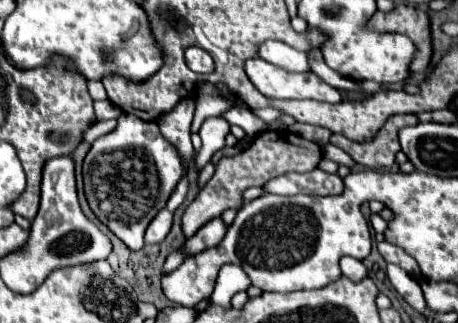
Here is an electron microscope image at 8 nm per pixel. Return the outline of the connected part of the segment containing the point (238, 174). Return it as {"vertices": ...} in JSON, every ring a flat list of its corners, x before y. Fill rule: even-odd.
{"vertices":[[291,131,261,133,259,137,255,137,255,141,251,143,249,149,245,149,233,157,223,157,217,163,215,173,209,179,209,183,203,187,203,191,197,195,197,199,183,213,181,229,183,229,185,239,193,237,199,227,203,227,213,217,221,215,225,209,239,209,241,207,241,193,247,187,261,187,269,179,285,175,289,171,299,171,299,173,311,171,317,167,319,159,321,159,321,147,311,141,301,139,299,135,295,135]]}

